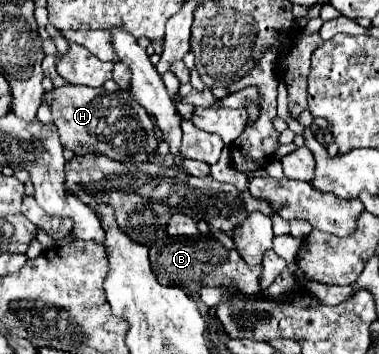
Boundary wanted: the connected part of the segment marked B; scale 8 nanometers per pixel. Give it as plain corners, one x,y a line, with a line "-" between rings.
211,231
209,235
195,235
195,237
169,237
161,239
149,247
151,269
163,285
181,287
187,295
197,293
201,287
221,287
235,283
243,293
253,295
261,293
259,289
259,273
261,265
247,265
239,251
235,249
233,237
227,233

